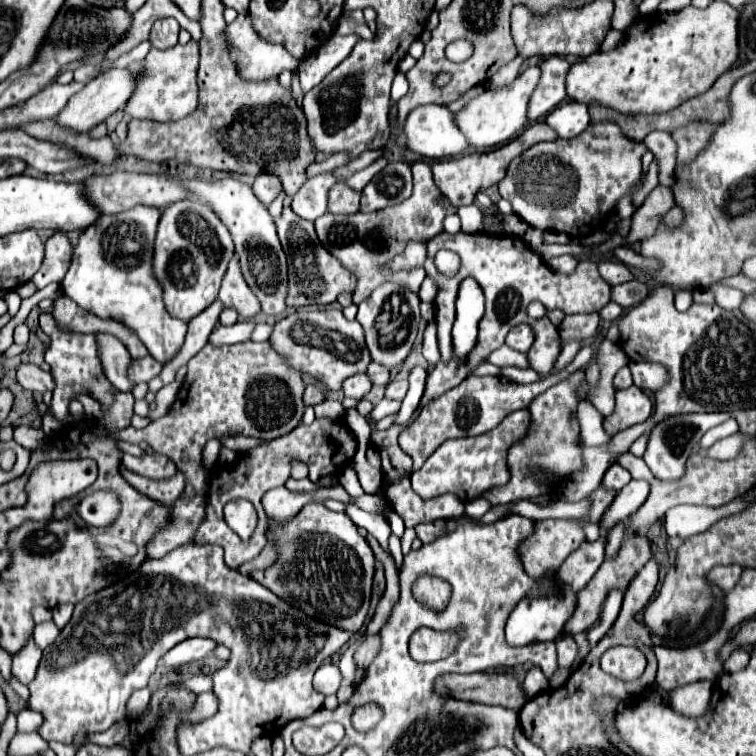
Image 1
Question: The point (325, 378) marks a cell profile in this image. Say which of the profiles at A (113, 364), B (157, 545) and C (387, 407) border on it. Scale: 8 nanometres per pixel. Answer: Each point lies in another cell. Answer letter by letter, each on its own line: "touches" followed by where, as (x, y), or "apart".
A: apart
B: touches (284, 359)
C: apart

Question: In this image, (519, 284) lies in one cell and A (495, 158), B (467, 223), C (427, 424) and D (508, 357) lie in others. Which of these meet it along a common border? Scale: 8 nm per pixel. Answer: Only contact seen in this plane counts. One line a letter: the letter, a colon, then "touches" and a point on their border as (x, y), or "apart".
A: apart
B: touches (472, 232)
C: touches (437, 397)
D: touches (493, 351)

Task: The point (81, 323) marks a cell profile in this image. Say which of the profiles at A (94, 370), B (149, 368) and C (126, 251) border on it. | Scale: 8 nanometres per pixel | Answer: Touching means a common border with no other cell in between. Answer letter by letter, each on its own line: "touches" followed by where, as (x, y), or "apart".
A: touches (67, 330)
B: touches (140, 357)
C: touches (111, 320)

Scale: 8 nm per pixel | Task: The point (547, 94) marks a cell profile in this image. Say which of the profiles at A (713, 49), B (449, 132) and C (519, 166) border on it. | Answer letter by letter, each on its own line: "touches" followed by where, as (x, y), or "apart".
A: touches (565, 79)
B: apart
C: apart

